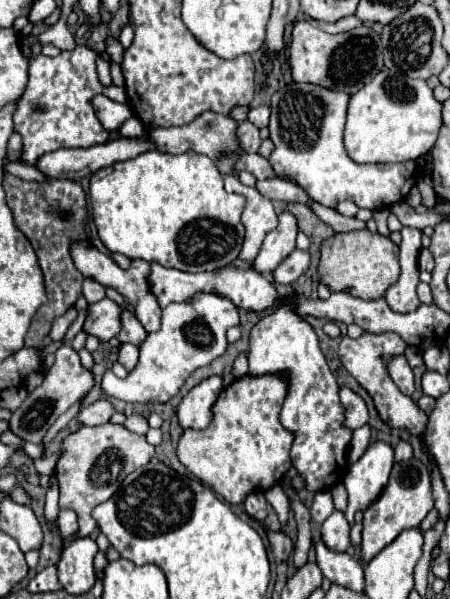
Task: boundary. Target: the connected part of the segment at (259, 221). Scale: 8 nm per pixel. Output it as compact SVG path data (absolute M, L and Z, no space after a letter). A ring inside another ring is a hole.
M237 175L225 177L225 189L229 193L239 193L247 199L247 205L245 205L245 211L241 217L247 233L245 233L245 241L243 241L243 249L239 253L239 259L253 263L265 235L277 227L275 209L271 205L271 199L263 197L255 187L243 185Z

